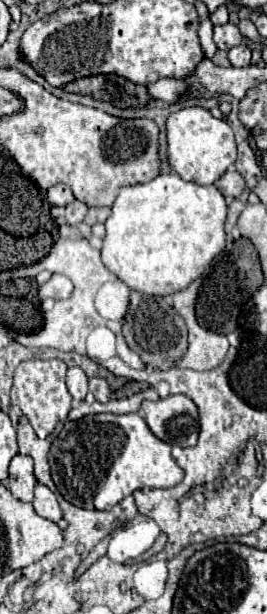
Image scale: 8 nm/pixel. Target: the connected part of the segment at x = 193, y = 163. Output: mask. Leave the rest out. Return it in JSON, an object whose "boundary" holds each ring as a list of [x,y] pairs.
{"boundary":[[[186,106],[170,114],[168,122],[168,160],[174,172],[184,180],[192,180],[200,186],[214,184],[234,162],[236,162],[236,142],[232,128],[210,114],[202,106]]]}

